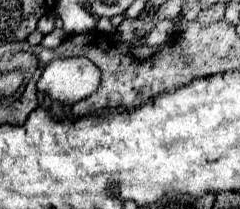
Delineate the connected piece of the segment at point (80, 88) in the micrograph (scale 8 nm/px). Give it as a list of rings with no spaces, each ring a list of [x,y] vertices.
[[[64,58],[54,60],[44,68],[38,80],[38,92],[46,94],[60,106],[72,106],[90,96],[98,84],[100,70],[96,70],[94,62],[86,58]]]

